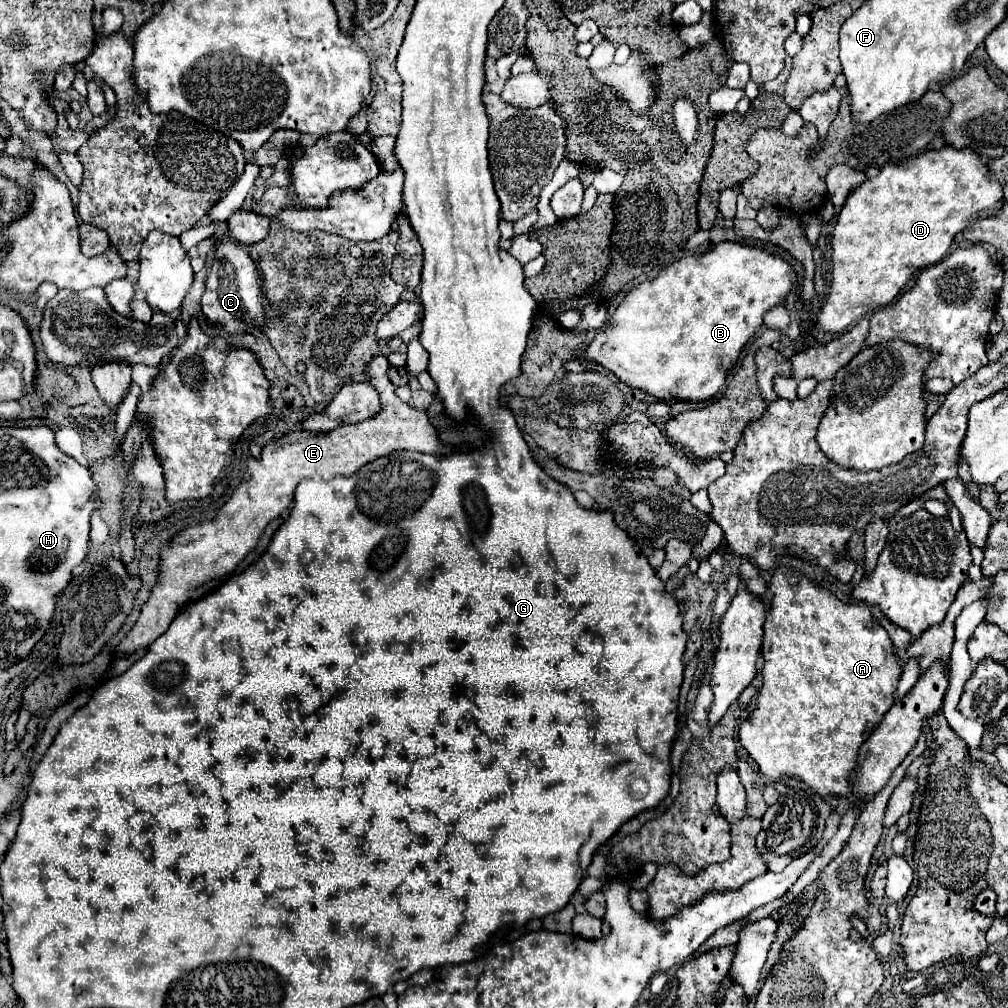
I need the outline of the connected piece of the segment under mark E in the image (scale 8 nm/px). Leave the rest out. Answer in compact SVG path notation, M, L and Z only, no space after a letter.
M376 355L364 369L366 383L372 385L380 395L380 413L376 413L376 417L364 419L354 425L346 423L328 433L292 431L278 439L272 439L262 447L262 455L258 459L250 457L246 461L248 471L244 473L242 483L238 485L234 495L220 507L218 515L212 521L184 527L170 539L168 545L160 549L156 585L152 587L136 625L116 645L116 659L126 659L140 647L148 647L168 629L172 619L178 615L178 609L218 589L226 581L226 577L234 573L248 551L256 547L264 527L290 507L294 489L302 479L332 479L336 475L349 477L362 465L396 449L414 449L432 455L450 453L450 449L438 443L436 429L426 419L426 413L408 407L396 397L396 385L390 381L388 371L390 363L384 355Z

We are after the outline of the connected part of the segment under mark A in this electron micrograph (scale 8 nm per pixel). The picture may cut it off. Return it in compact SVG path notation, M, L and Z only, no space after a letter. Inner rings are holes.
M778 565L774 569L772 581L770 581L770 593L772 593L772 597L768 601L768 613L766 613L764 637L762 637L762 657L764 657L764 667L760 671L762 687L758 689L756 707L740 723L738 741L750 753L750 757L758 763L760 773L770 777L772 781L778 781L780 777L796 777L796 779L802 779L806 785L810 785L820 795L844 795L844 797L848 797L848 793L850 793L848 779L850 779L852 769L856 767L860 745L876 729L876 725L882 721L884 713L894 703L894 691L896 691L896 685L898 685L898 679L900 679L900 673L902 673L900 671L900 661L896 661L898 657L896 657L894 645L892 645L886 629L880 623L874 621L866 603L846 603L844 605L832 591L818 587L812 579L808 579L806 575L802 575L798 571L792 571L786 565Z

